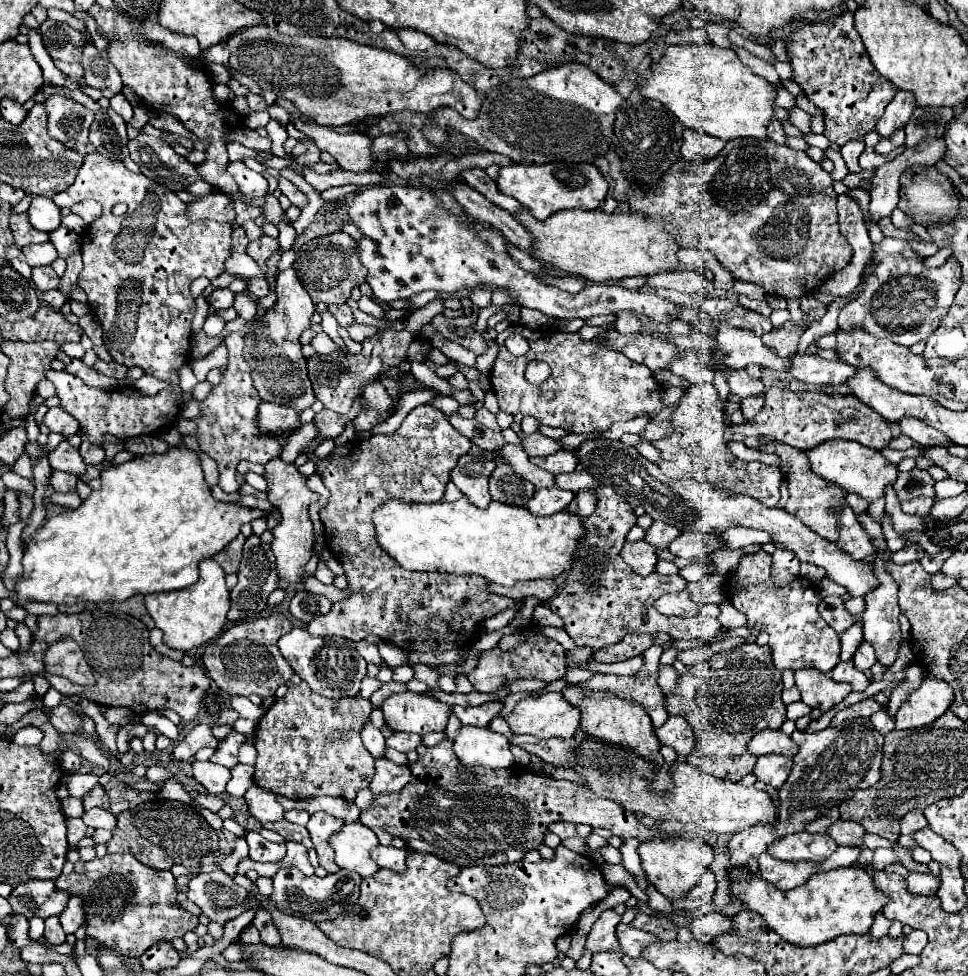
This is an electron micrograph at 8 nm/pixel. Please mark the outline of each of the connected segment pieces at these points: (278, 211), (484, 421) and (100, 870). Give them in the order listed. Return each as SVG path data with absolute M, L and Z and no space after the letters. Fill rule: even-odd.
M271 193L265 197L263 215L265 215L265 219L267 219L269 223L273 223L273 225L279 225L281 221L291 223L291 221L285 217L285 211L283 211L283 209L281 209L281 205L279 205L279 199L277 199L275 195L271 195Z
M479 409L475 419L477 419L481 425L485 425L485 427L489 427L489 429L497 431L497 433L501 431L501 429L499 429L499 425L497 425L497 421L495 421L495 415L493 415L493 413L489 413L487 409Z
M127 853L105 855L105 859L95 857L85 863L85 873L61 875L55 883L59 889L81 895L89 923L87 935L123 957L141 957L161 939L183 937L199 923L197 917L173 905L177 885L171 871L151 869Z

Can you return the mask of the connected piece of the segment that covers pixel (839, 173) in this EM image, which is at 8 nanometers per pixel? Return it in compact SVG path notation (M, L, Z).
M825 149L825 157L831 159L833 165L835 165L833 171L831 171L831 179L833 179L833 181L843 181L849 171L847 171L847 165L845 165L843 157L839 155L839 151L835 151L835 149Z

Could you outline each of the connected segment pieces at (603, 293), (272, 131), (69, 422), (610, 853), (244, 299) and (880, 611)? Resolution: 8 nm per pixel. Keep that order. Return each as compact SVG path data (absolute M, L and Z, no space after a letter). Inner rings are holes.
M373 185L367 187L363 193L357 193L349 207L349 219L363 231L363 239L359 239L359 259L369 271L367 283L373 289L373 295L385 303L395 299L409 299L421 291L433 289L437 293L455 293L459 289L475 289L475 287L491 287L491 289L507 289L511 297L521 307L539 309L555 319L589 319L593 315L617 315L619 311L637 311L649 317L655 323L665 323L665 319L679 317L679 305L661 299L655 293L647 291L629 291L621 285L613 283L589 283L581 293L571 295L559 291L555 287L543 285L535 279L533 273L523 271L509 255L505 247L505 237L499 231L487 231L473 223L473 229L461 225L459 217L453 217L449 211L443 211L437 205L437 199L429 191L415 191L411 187L397 187L397 185Z
M269 119L269 123L267 123L267 133L269 133L269 139L273 141L273 155L275 157L289 157L289 153L283 149L283 143L285 143L285 139L287 139L287 131L285 131L285 125L279 121L279 119Z
M61 407L49 409L43 423L49 427L49 431L61 433L63 437L79 433L79 423L75 423L75 419L71 419L71 415L67 415Z
M611 845L601 847L599 853L601 853L601 857L605 859L605 863L621 863L621 853L619 853L619 849L615 849L615 847L611 847Z
M244 293L235 294L233 307L236 309L238 316L249 321L257 313L255 301Z
M869 513L859 515L859 523L861 523L861 527L875 539L875 545L879 547L879 553L881 553L881 557L877 557L877 559L871 563L873 573L875 573L877 579L881 581L881 587L877 587L875 591L871 591L871 595L865 595L867 609L865 609L863 617L861 617L861 619L863 619L863 637L865 637L865 641L867 641L869 645L875 647L879 663L883 663L883 665L889 667L891 663L895 663L897 653L899 653L899 645L901 645L901 641L903 641L901 629L899 629L899 621L897 621L897 617L899 617L897 587L895 587L895 581L891 579L891 575L887 575L887 571L883 571L883 565L891 559L891 551L887 549L887 543L885 543L885 539L883 539L883 529L881 529L881 525L875 523L875 521L869 517Z

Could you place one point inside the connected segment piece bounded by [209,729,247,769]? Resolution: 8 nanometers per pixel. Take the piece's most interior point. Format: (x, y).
(226, 755)

